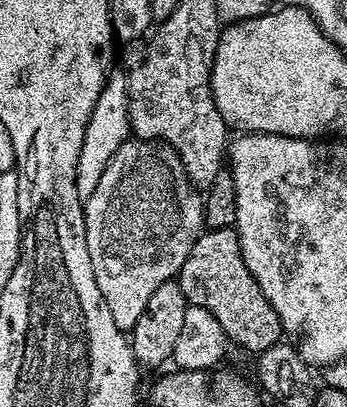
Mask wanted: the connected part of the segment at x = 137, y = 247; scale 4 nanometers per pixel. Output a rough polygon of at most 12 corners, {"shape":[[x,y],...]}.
{"shape":[[130,136],[84,199],[111,320],[133,331],[206,229],[181,155]]}

